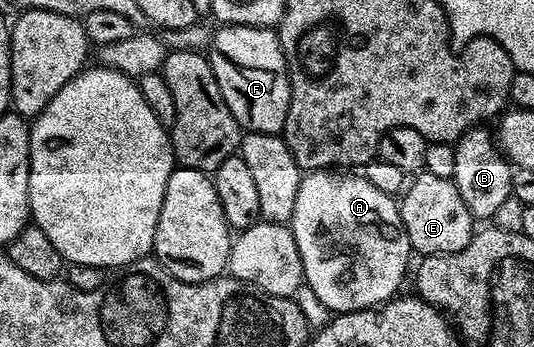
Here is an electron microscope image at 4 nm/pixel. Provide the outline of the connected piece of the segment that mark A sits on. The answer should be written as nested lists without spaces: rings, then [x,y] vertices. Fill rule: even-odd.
[[[337,169],[304,172],[303,194],[295,199],[291,230],[295,245],[299,245],[305,283],[315,289],[315,297],[319,297],[330,312],[365,311],[368,307],[380,307],[402,290],[401,282],[405,279],[411,248],[401,220],[401,209],[393,195],[375,189],[364,174],[342,173]]]

